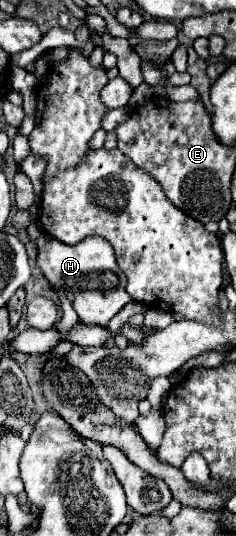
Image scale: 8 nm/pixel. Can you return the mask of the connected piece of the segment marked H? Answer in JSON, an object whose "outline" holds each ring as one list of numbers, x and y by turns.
{"outline":[[40,234,36,240,38,256,36,264,48,280,50,288,58,294,70,298,76,314,84,324,100,324,106,326,112,316,116,316,132,298,126,292,126,276,120,272,114,250,104,238,86,236,82,242,74,246,64,246,60,240]]}

